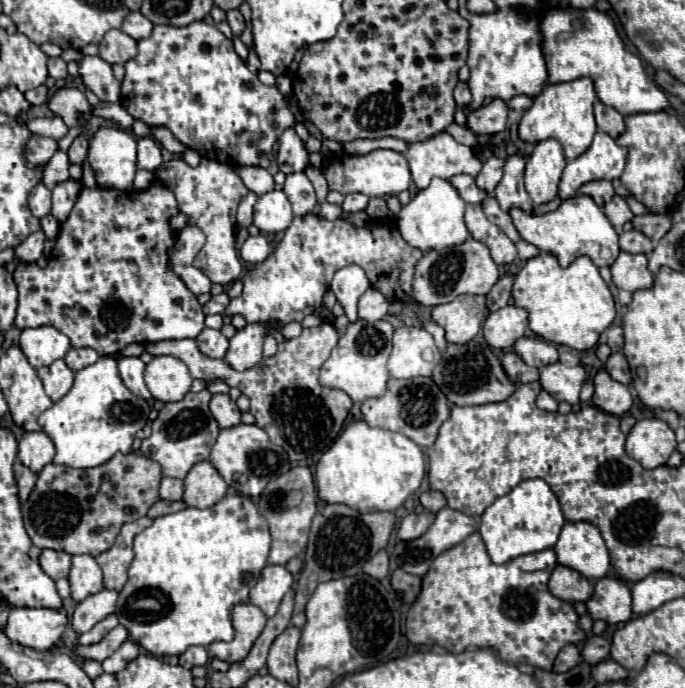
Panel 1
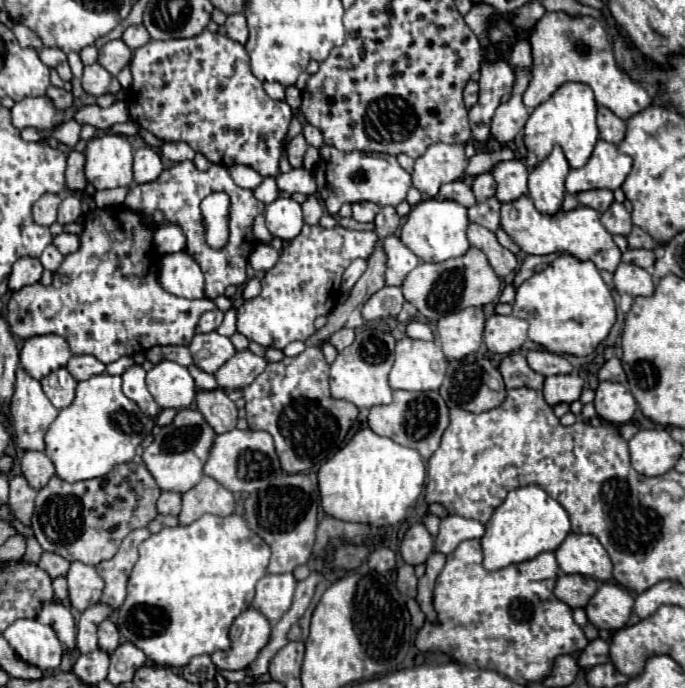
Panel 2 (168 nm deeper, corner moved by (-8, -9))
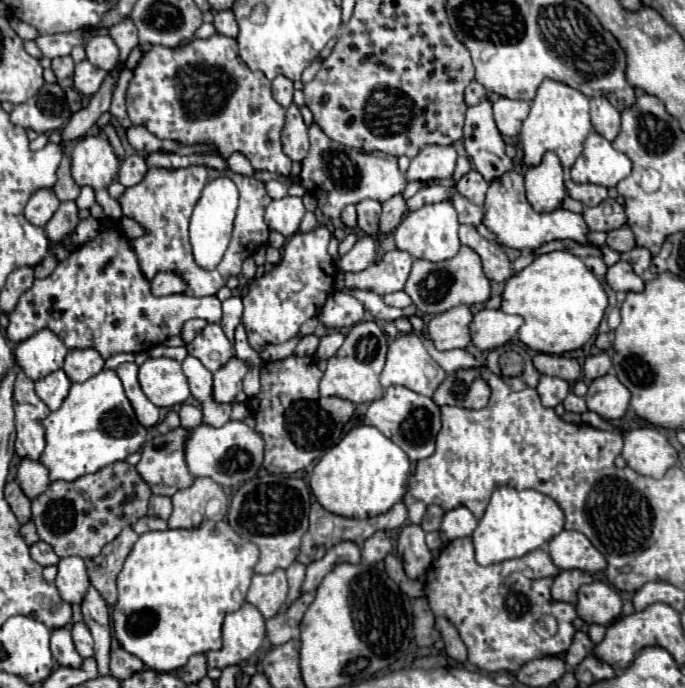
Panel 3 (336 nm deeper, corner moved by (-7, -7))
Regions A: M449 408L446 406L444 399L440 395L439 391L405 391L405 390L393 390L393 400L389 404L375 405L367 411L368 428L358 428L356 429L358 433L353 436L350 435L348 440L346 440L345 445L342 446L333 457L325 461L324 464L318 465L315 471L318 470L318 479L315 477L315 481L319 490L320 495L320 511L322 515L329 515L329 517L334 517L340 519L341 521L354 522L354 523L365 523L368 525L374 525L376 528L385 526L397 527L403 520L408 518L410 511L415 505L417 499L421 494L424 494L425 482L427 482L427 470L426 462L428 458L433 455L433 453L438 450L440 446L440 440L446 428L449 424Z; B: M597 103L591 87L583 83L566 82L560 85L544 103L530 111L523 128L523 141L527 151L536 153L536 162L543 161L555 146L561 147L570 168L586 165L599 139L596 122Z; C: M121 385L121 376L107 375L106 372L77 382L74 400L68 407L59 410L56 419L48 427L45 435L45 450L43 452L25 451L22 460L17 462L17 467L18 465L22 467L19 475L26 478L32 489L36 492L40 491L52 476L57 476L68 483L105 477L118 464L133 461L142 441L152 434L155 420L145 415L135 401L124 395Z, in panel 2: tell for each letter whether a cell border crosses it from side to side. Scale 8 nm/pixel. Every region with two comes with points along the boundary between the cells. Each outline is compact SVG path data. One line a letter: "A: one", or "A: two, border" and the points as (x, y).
A: two, border (368, 428), (402, 445), (415, 448), (425, 462)
B: one
C: two, border (43, 451), (51, 460), (55, 475)

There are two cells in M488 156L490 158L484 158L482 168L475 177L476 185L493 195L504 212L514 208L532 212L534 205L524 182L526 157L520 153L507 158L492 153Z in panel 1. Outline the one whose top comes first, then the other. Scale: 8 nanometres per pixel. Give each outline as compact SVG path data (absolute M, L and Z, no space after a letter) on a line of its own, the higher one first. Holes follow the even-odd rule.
M492 153L488 154L488 156L490 157L488 160L486 158L483 160L482 168L478 176L475 177L475 183L478 187L483 188L483 191L493 195L496 186L498 186L504 175L507 158L501 158Z
M520 153L506 159L504 175L493 193L499 208L504 212L509 212L514 208L524 212L533 211L534 205L525 188L525 164L526 157Z

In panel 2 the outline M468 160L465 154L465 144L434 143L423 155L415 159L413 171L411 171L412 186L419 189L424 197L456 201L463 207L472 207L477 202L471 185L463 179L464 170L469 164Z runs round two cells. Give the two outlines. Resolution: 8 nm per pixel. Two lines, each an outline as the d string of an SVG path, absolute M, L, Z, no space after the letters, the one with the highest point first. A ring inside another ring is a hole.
M434 143L423 155L415 159L413 171L411 171L412 186L419 189L424 197L435 198L442 185L463 179L464 170L469 164L468 160L465 154L465 144Z
M464 179L442 185L435 198L456 201L463 207L472 207L477 203L471 185L468 185Z

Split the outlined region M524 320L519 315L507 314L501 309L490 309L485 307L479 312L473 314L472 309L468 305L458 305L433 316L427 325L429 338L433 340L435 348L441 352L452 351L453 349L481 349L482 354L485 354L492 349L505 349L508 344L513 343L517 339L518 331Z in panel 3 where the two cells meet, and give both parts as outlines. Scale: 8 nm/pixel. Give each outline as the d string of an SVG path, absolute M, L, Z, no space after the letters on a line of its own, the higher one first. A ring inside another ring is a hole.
M458 305L433 316L427 325L429 338L433 340L435 348L441 352L453 349L471 349L471 322L474 314L468 305Z
M485 307L474 313L471 322L472 347L481 349L485 354L492 349L505 349L517 339L518 331L524 320L519 315L507 314L501 309Z

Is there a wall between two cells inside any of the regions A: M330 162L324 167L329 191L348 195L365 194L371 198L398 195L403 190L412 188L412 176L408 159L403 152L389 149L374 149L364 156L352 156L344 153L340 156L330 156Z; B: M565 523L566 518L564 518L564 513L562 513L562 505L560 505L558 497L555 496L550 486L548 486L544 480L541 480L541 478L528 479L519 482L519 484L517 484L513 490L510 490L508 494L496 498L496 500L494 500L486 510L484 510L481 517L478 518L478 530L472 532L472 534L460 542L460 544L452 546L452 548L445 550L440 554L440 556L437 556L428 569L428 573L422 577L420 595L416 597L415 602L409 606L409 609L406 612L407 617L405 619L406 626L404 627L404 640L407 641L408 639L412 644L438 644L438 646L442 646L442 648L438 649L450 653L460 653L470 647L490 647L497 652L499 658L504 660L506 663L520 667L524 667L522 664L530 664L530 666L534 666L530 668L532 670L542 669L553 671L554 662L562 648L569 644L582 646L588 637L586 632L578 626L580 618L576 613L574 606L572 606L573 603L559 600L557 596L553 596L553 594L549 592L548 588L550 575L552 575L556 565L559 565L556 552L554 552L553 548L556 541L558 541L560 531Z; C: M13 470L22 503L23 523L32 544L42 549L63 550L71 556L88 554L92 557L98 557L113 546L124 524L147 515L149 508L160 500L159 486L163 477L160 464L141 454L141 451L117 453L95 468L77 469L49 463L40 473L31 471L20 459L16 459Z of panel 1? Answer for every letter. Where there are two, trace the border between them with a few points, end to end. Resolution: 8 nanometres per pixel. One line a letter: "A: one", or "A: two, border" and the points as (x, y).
A: one
B: two, border (478, 530), (485, 550), (494, 563), (504, 563), (518, 555), (548, 547), (552, 549)
C: two, border (38, 473), (26, 501), (22, 504)

